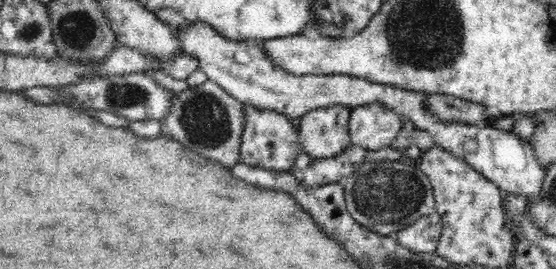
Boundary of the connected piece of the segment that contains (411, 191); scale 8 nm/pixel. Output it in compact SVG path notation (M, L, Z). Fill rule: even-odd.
M399 160L367 162L343 180L347 209L357 222L373 231L389 235L436 211L435 190L423 168Z

